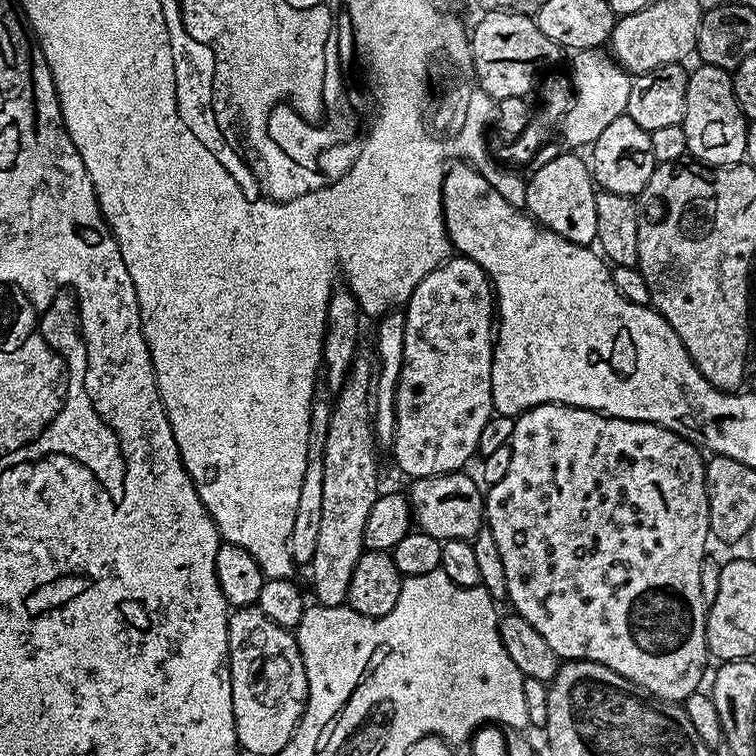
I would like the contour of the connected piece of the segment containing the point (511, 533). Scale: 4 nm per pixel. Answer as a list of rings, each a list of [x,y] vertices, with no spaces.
[[[539,404],[537,408],[530,408],[526,412],[521,412],[519,416],[515,417],[510,443],[512,445],[510,470],[506,470],[506,478],[502,478],[502,482],[491,485],[486,492],[486,528],[487,531],[492,533],[494,542],[498,542],[498,554],[502,554],[502,566],[506,566],[507,603],[516,607],[513,608],[515,615],[526,618],[526,622],[530,622],[530,626],[534,626],[534,630],[538,630],[538,634],[542,634],[542,638],[546,638],[550,650],[554,650],[554,654],[559,656],[561,661],[589,660],[590,662],[598,662],[602,666],[610,666],[610,670],[622,674],[622,678],[634,682],[639,688],[644,688],[656,699],[682,702],[691,692],[697,691],[703,685],[700,684],[703,680],[705,683],[706,673],[709,671],[708,660],[710,661],[708,639],[706,638],[708,613],[706,611],[706,601],[702,594],[702,566],[706,559],[704,551],[708,548],[708,540],[710,541],[708,526],[710,510],[708,509],[706,474],[704,473],[706,460],[701,449],[697,448],[692,441],[687,440],[685,436],[681,436],[679,432],[671,428],[663,428],[660,424],[648,424],[645,420],[620,420],[616,416],[606,416],[602,412],[591,412],[588,408],[575,408],[569,404]]]

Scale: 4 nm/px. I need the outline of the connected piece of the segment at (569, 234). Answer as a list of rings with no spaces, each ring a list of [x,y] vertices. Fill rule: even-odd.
[[[564,150],[537,169],[532,177],[527,177],[524,208],[537,224],[554,230],[554,234],[575,244],[591,245],[598,230],[598,213],[594,211],[598,189],[585,157],[583,160],[575,151]]]

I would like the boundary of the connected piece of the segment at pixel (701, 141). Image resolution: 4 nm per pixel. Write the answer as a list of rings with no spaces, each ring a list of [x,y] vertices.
[[[701,63],[699,67],[696,69],[693,67],[689,71],[688,85],[686,86],[686,114],[683,125],[686,130],[689,153],[705,166],[725,168],[728,164],[739,164],[746,156],[746,136],[749,121],[742,114],[742,110],[734,98],[729,69],[710,66],[705,63]]]

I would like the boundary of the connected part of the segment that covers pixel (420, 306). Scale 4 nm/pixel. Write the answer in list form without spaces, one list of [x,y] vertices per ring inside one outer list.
[[[456,254],[439,264],[418,286],[413,290],[404,312],[406,322],[406,338],[404,339],[404,357],[402,358],[402,370],[396,380],[396,429],[392,435],[390,451],[396,459],[396,464],[408,475],[408,478],[421,476],[444,476],[448,472],[458,472],[465,467],[468,459],[477,455],[479,439],[482,430],[485,429],[489,419],[494,415],[492,406],[492,349],[494,347],[494,293],[492,282],[488,275],[470,258]]]

